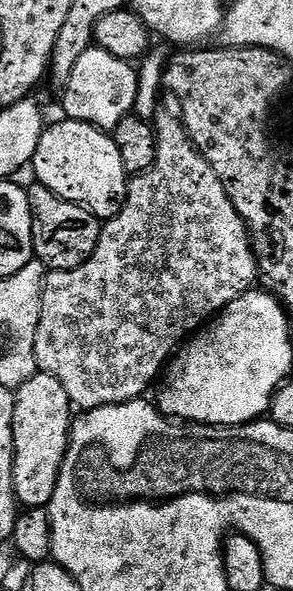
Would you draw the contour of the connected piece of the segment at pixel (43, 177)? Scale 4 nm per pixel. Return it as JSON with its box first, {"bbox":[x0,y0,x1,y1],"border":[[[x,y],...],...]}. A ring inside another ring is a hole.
{"bbox":[31,118,127,219],"border":[[[62,118],[60,122],[54,127],[53,124],[46,126],[39,149],[35,149],[31,171],[37,174],[36,182],[63,197],[63,201],[86,207],[96,219],[114,219],[125,204],[127,176],[123,169],[123,157],[119,157],[112,134],[74,119]]]}

